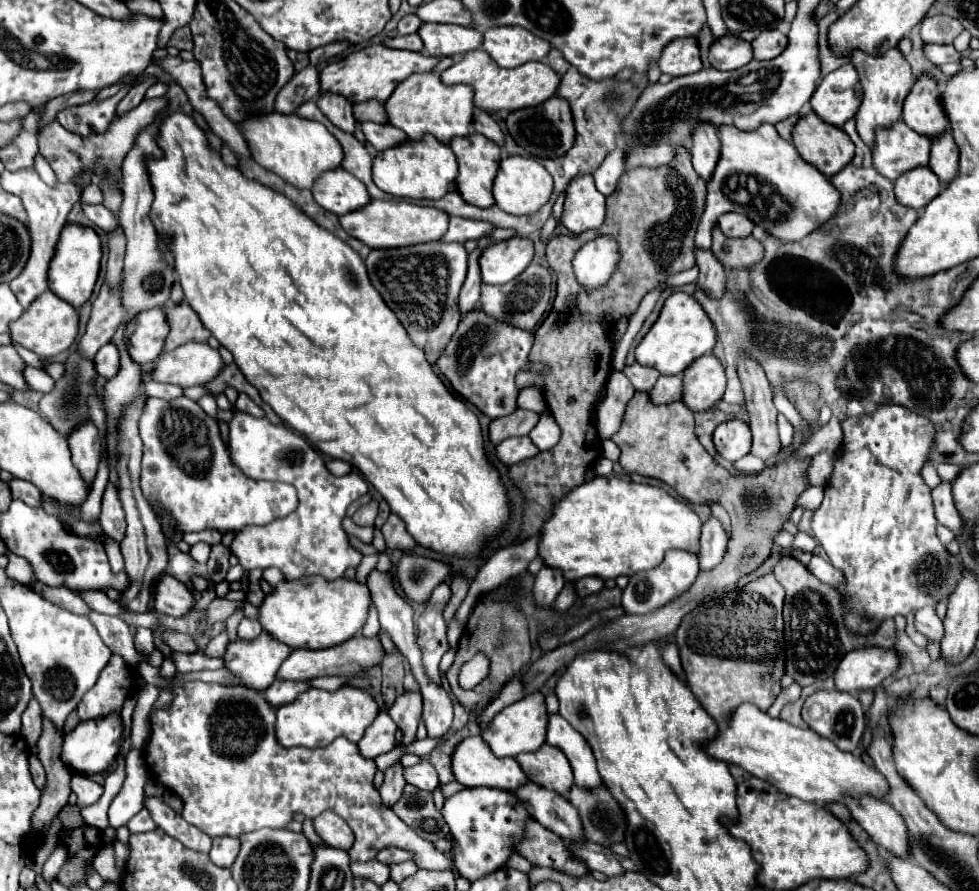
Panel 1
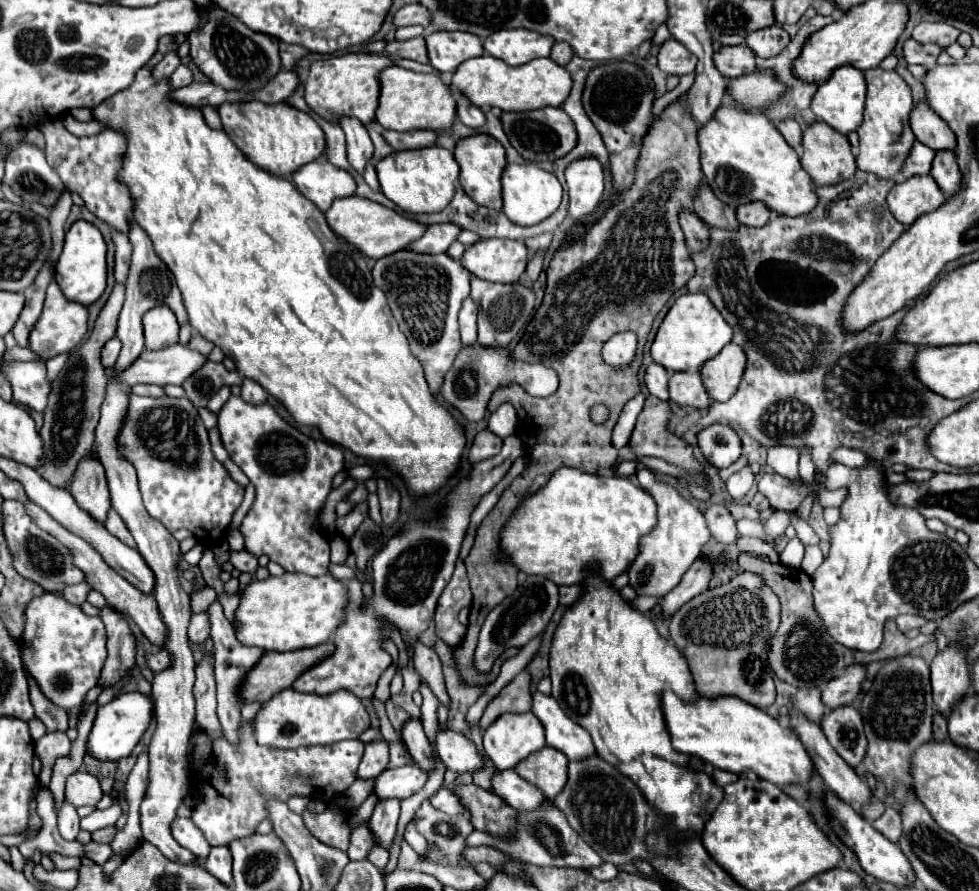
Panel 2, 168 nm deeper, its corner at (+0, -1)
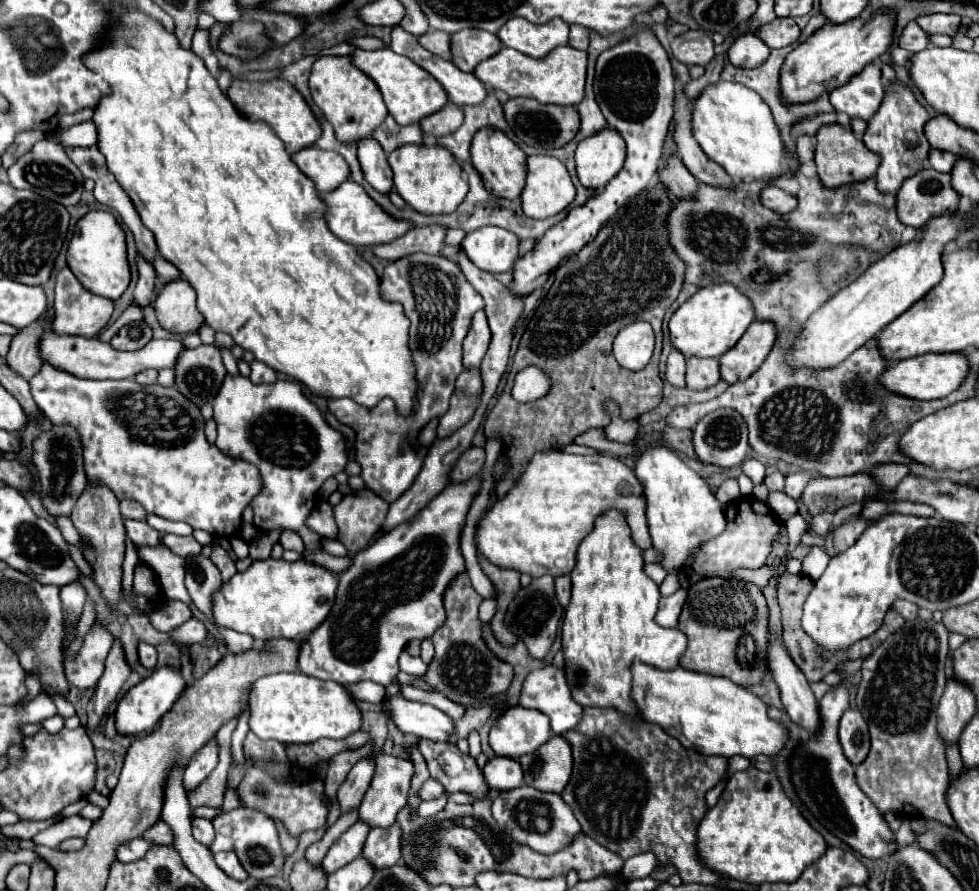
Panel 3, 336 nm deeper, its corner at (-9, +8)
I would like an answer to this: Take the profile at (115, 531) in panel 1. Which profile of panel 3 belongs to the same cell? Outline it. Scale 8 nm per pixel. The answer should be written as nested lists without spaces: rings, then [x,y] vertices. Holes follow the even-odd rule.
[[[125,519],[125,529],[129,539],[135,545],[159,545],[159,531],[155,531],[153,527],[149,527],[143,521],[133,521],[133,519]]]

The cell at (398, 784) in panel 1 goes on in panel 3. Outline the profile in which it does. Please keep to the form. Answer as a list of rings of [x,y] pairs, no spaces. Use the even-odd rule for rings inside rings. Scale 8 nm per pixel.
[[[393,823],[385,829],[373,827],[365,841],[363,857],[369,859],[375,869],[395,865],[401,859],[401,825]]]

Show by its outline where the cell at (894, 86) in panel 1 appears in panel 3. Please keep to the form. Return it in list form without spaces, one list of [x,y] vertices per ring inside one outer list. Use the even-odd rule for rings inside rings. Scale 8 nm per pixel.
[[[891,81],[885,87],[885,97],[881,107],[877,109],[877,113],[869,119],[865,135],[863,135],[863,143],[867,145],[867,149],[871,149],[873,153],[877,153],[881,157],[879,169],[877,169],[877,185],[881,191],[889,191],[889,193],[897,193],[901,183],[915,175],[917,171],[923,169],[925,165],[925,157],[929,155],[929,141],[925,139],[923,127],[929,121],[929,113],[925,111],[925,107],[921,103],[917,103],[913,91],[899,81]]]

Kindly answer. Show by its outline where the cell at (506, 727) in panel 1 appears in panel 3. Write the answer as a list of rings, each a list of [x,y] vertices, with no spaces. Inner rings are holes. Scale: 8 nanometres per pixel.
[[[515,705],[501,713],[495,721],[489,733],[489,745],[495,751],[495,755],[519,759],[521,755],[533,753],[549,737],[551,729],[549,717],[545,713]]]

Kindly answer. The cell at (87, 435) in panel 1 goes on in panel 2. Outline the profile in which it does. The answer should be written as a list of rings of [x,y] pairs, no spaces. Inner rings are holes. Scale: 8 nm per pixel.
[[[88,456],[78,464],[70,484],[70,494],[84,512],[96,518],[96,522],[106,522],[106,514],[110,510],[110,492],[104,466],[96,458]]]

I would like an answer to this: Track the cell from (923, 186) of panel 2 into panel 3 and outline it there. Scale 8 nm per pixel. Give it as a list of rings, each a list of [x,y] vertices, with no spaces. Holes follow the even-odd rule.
[[[921,169],[913,177],[905,179],[901,189],[897,191],[897,213],[899,213],[899,219],[905,225],[911,225],[911,227],[917,227],[917,229],[923,227],[931,217],[955,213],[957,207],[959,207],[959,195],[951,187],[951,175],[949,173],[939,173],[935,169]]]

